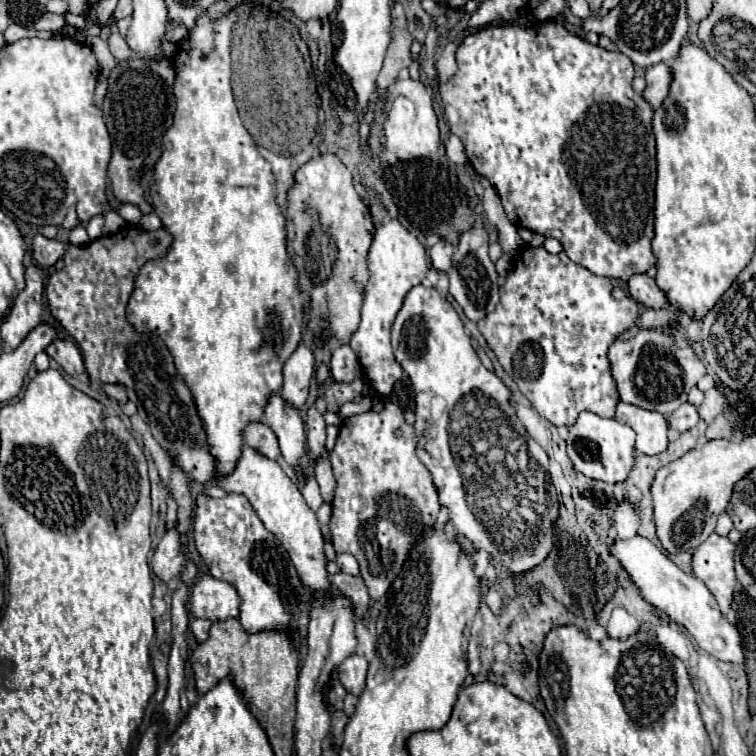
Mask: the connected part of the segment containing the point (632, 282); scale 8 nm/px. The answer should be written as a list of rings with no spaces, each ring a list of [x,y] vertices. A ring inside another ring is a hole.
[[[635,274],[633,278],[629,278],[629,294],[641,306],[649,306],[653,310],[669,310],[671,308],[667,294],[657,286],[655,278],[649,278],[647,274]]]

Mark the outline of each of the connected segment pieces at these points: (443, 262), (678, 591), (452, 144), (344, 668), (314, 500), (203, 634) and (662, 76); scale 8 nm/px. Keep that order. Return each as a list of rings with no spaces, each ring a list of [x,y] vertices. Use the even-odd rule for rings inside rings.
[[[439,240],[435,246],[429,248],[429,256],[431,256],[431,264],[433,268],[437,268],[439,272],[447,272],[451,266],[451,256],[453,256],[453,246],[447,240]]]
[[[635,536],[631,540],[617,540],[611,550],[619,564],[629,572],[635,586],[641,590],[641,596],[649,604],[661,608],[671,620],[685,626],[701,650],[709,652],[721,662],[744,664],[745,650],[739,628],[721,614],[717,600],[699,578],[679,570],[663,552],[659,552],[649,540],[641,536]]]
[[[451,136],[449,142],[447,142],[447,158],[455,164],[467,164],[467,154],[465,154],[465,148],[463,148],[463,142],[457,138],[457,136]]]
[[[353,654],[339,666],[339,680],[343,688],[355,696],[359,696],[365,688],[365,676],[367,676],[367,660],[365,656]]]
[[[309,478],[309,480],[307,480],[307,484],[303,486],[301,494],[303,494],[303,498],[305,498],[305,502],[307,502],[307,506],[309,506],[311,510],[319,510],[319,506],[323,504],[323,498],[321,498],[321,494],[319,494],[319,486],[317,486],[315,478]]]
[[[195,618],[191,622],[191,632],[195,634],[195,638],[199,642],[203,642],[207,638],[207,632],[209,632],[209,626],[211,626],[211,620],[203,620],[203,618]]]
[[[659,62],[651,68],[647,68],[647,88],[643,90],[643,98],[653,106],[653,110],[657,110],[669,90],[669,82],[671,82],[671,74],[669,74],[669,66],[665,62]]]

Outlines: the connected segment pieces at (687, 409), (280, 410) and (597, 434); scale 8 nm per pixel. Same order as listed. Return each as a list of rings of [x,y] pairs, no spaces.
[[[691,402],[681,404],[671,416],[669,416],[669,426],[677,432],[685,432],[689,428],[693,428],[699,422],[699,412],[697,406]]]
[[[273,392],[265,406],[263,418],[279,438],[279,448],[287,464],[297,466],[305,454],[305,424],[295,406],[285,402],[281,394]]]
[[[581,412],[577,422],[569,428],[567,454],[577,472],[601,482],[625,482],[635,466],[635,430],[621,422],[605,420],[591,412]]]

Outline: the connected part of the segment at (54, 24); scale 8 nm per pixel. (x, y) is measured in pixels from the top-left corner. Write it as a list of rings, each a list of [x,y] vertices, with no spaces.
[[[46,12],[43,14],[41,20],[36,20],[33,23],[33,28],[36,30],[51,30],[51,32],[57,32],[61,28],[65,28],[67,22],[65,22],[65,16],[59,16],[59,14]]]

